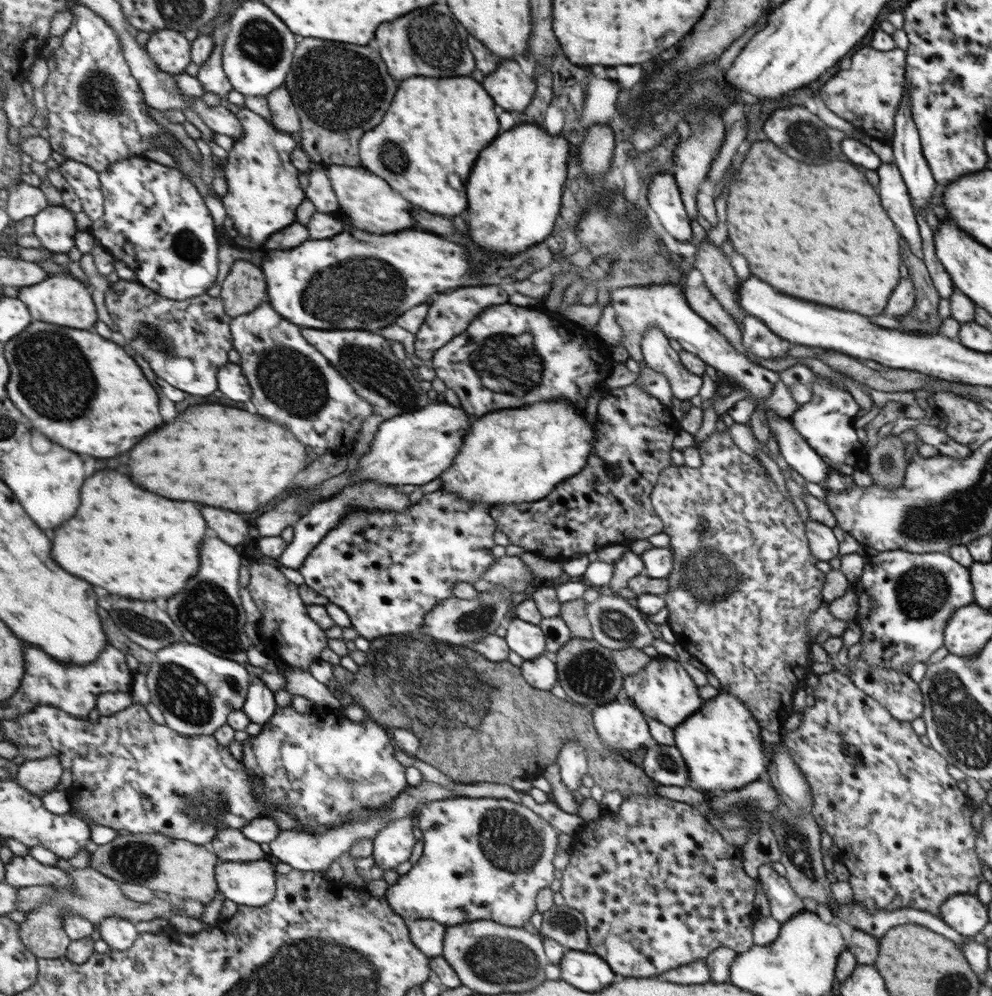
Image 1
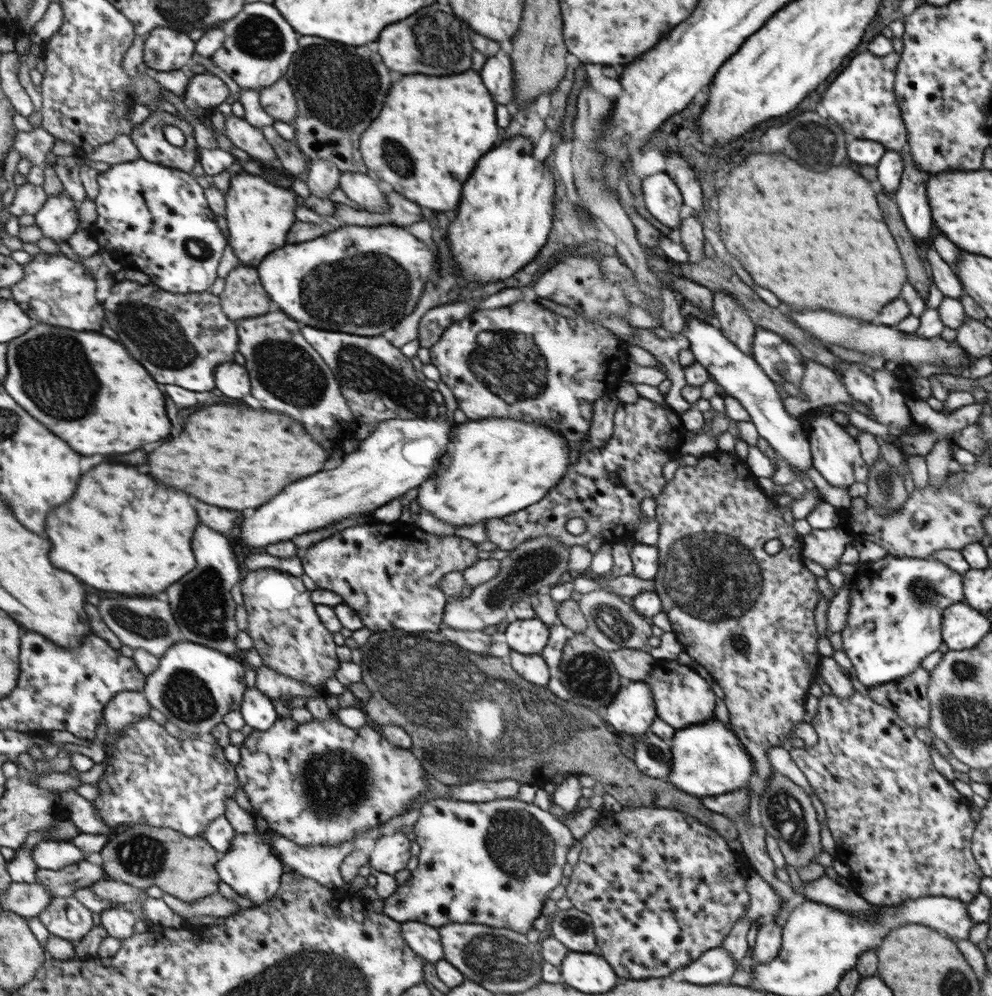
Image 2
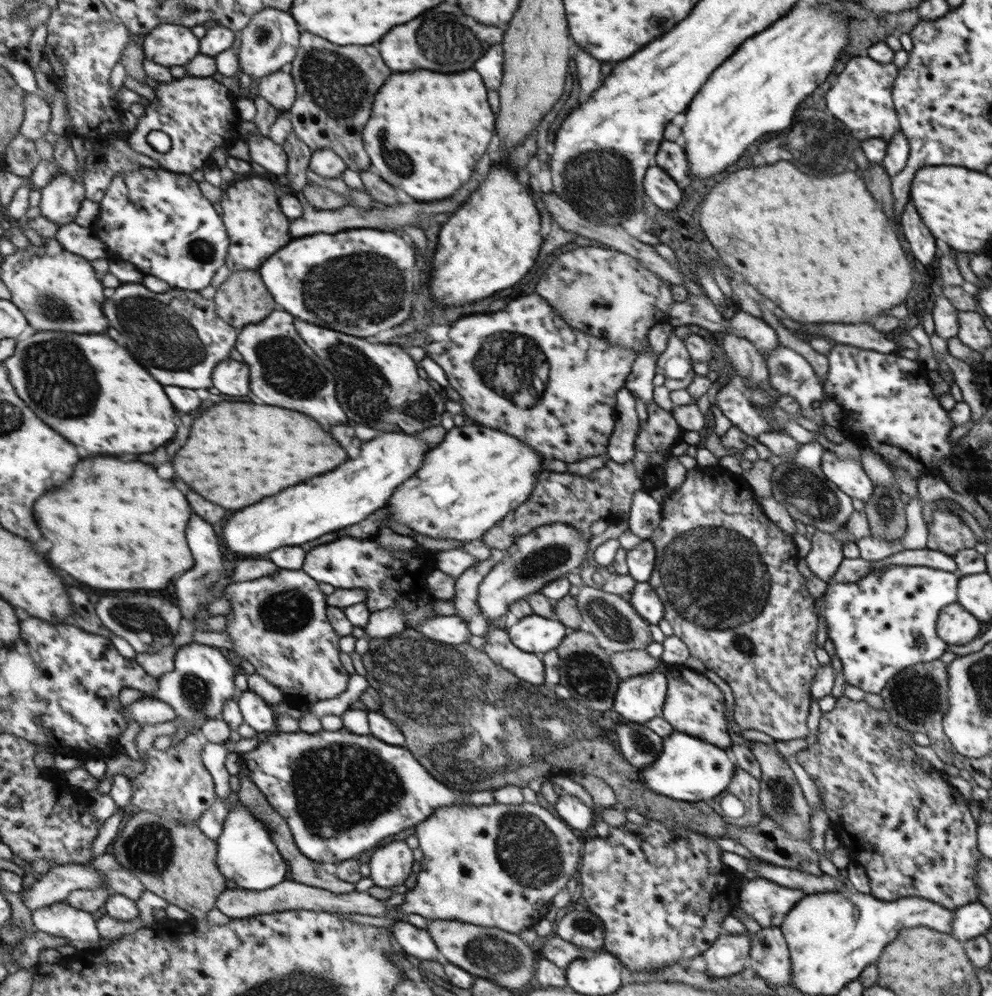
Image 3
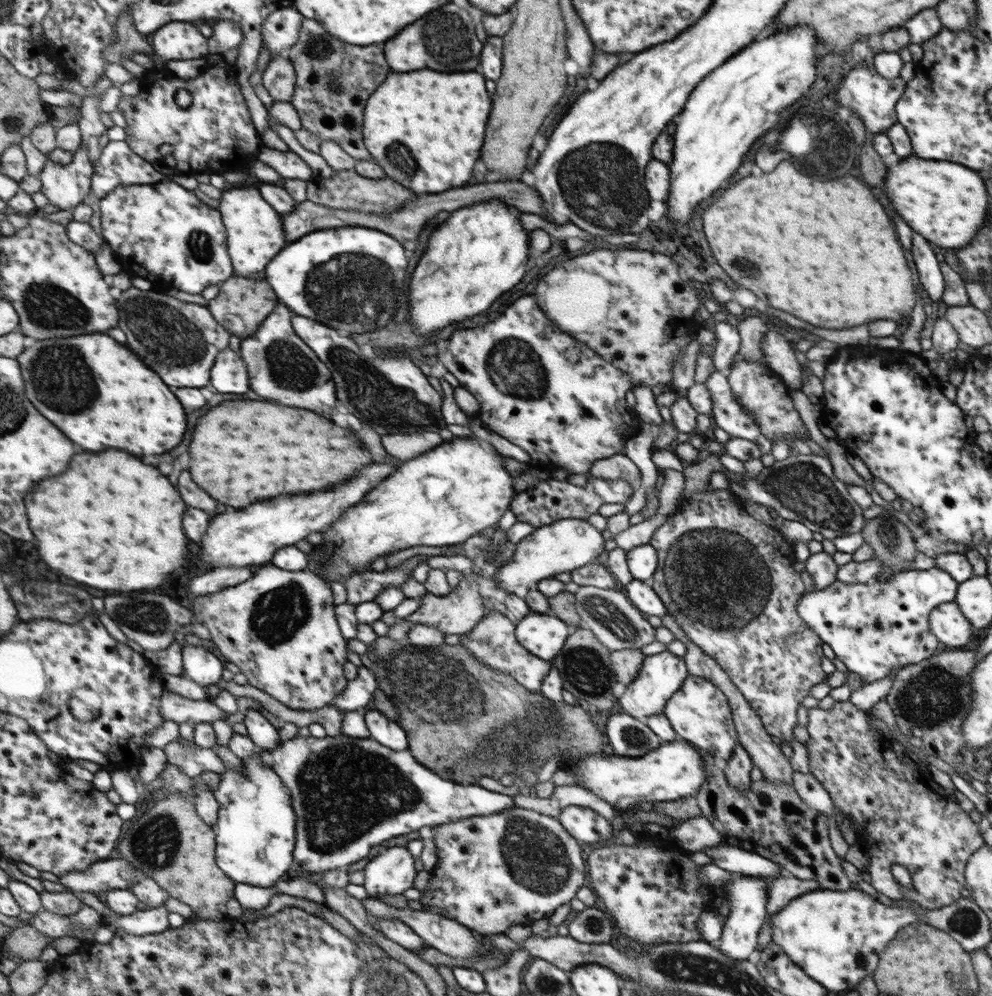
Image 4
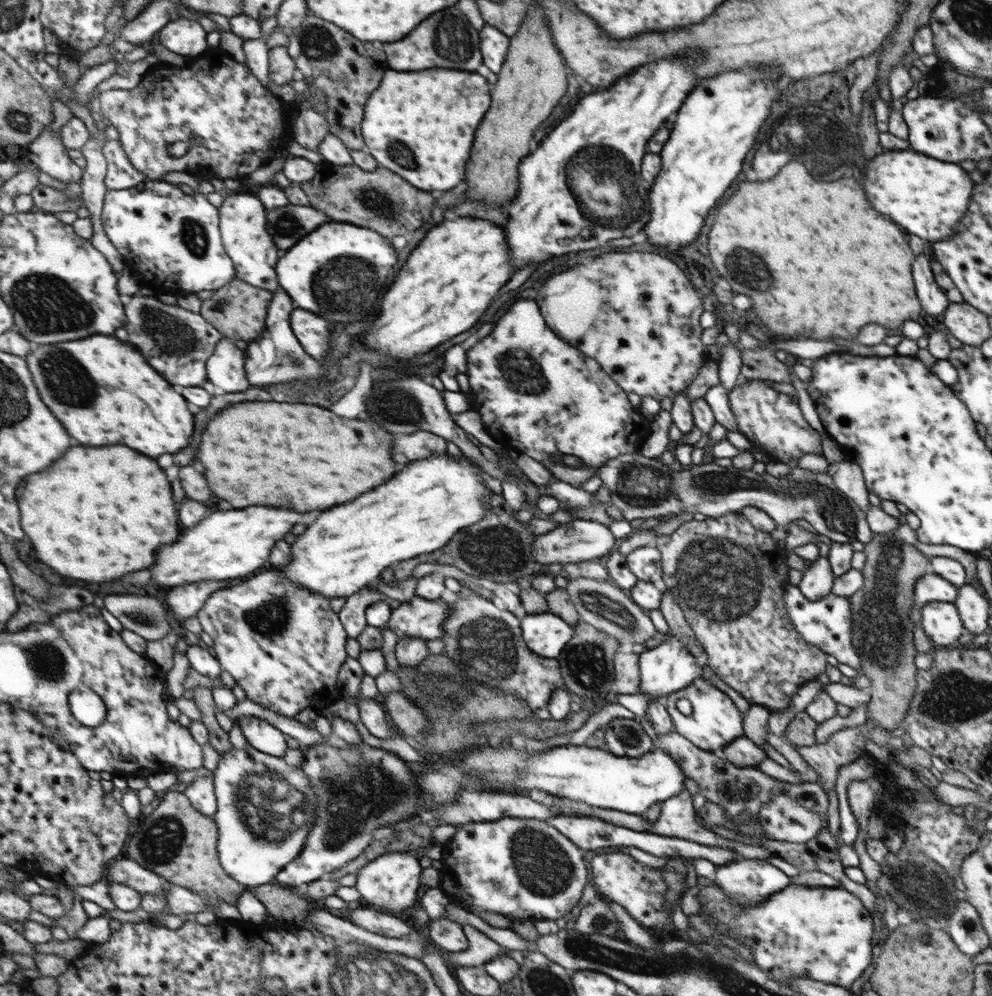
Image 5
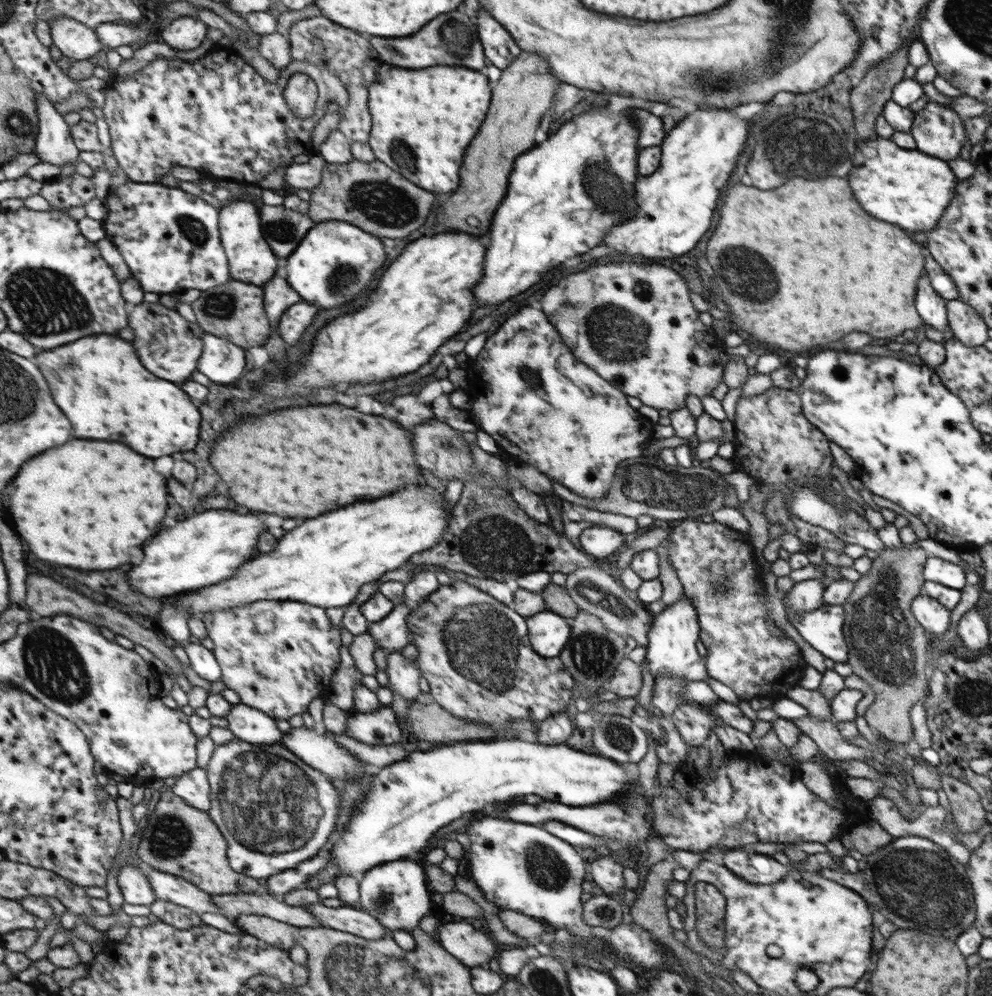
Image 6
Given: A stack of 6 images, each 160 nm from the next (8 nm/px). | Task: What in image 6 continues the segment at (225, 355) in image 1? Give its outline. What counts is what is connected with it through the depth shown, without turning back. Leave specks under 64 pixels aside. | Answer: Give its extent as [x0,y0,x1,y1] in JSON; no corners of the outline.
[131,302,206,382]

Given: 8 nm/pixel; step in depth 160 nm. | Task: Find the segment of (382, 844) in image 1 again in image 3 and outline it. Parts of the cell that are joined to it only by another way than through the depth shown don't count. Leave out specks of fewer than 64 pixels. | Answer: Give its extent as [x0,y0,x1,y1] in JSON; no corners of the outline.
[368,839,411,888]

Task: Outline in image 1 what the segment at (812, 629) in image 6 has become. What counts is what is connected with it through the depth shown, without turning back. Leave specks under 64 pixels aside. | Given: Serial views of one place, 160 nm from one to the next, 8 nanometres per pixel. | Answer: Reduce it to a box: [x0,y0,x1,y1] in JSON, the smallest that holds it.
[854,550,973,675]

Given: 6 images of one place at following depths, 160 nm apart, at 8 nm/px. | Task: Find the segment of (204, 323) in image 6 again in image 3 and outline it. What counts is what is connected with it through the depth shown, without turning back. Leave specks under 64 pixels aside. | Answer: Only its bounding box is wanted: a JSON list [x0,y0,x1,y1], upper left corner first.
[216,270,275,330]

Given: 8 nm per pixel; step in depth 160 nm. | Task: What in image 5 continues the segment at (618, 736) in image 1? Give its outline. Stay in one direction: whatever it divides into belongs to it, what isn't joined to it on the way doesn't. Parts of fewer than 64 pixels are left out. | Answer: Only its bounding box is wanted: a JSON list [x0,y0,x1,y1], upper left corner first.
[638,633,703,703]

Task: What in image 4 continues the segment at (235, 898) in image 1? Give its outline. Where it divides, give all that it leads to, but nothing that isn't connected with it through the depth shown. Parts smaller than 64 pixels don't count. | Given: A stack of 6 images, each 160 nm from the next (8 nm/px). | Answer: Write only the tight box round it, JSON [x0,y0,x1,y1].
[214,750,298,888]

